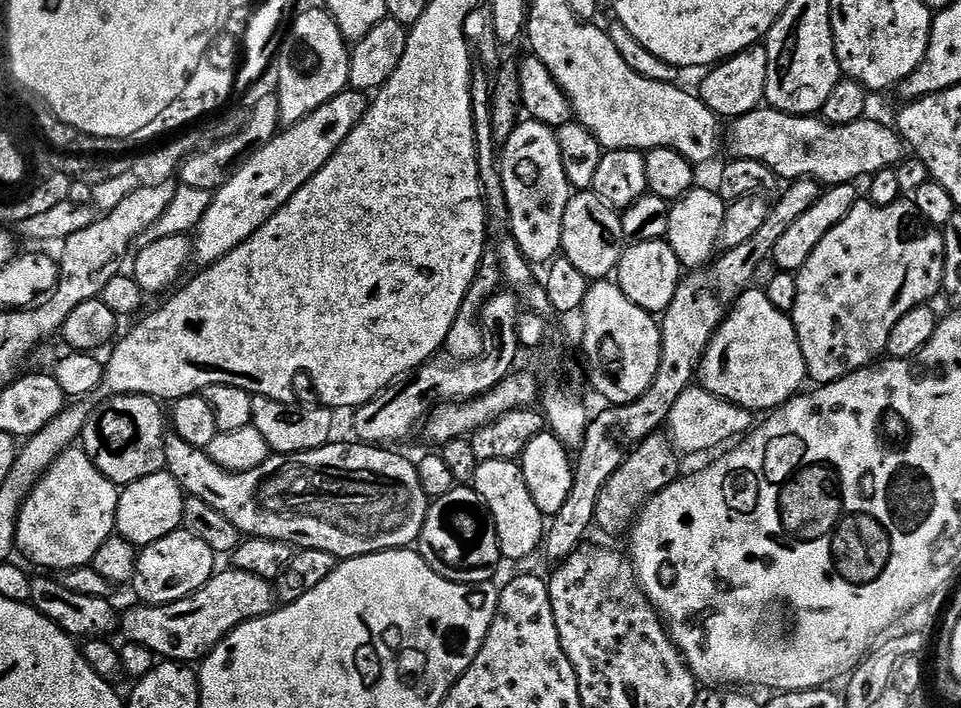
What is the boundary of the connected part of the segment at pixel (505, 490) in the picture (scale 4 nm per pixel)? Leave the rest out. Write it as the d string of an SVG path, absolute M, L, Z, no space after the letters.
M515 460L502 462L480 461L472 479L471 487L476 489L480 500L487 506L498 534L500 555L505 561L524 560L545 543L546 518L538 510L534 498L530 498L530 486L526 486L524 471Z

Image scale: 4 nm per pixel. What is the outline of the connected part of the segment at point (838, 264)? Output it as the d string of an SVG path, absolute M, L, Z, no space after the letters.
M867 198L857 199L850 214L846 214L846 218L842 218L842 222L838 222L838 226L834 226L834 230L830 230L830 234L826 234L826 238L822 238L822 242L818 242L818 246L814 246L814 254L810 254L810 258L806 258L806 262L800 267L796 276L796 301L790 315L792 325L796 327L798 342L802 346L804 361L808 367L808 380L816 386L832 384L836 380L846 378L852 372L857 372L859 368L875 365L887 353L890 330L894 330L894 326L898 326L898 318L902 318L902 314L906 314L910 310L932 302L928 300L934 299L936 295L939 297L943 286L944 237L935 227L925 227L921 223L913 201L908 198L898 198L890 206L878 206Z

